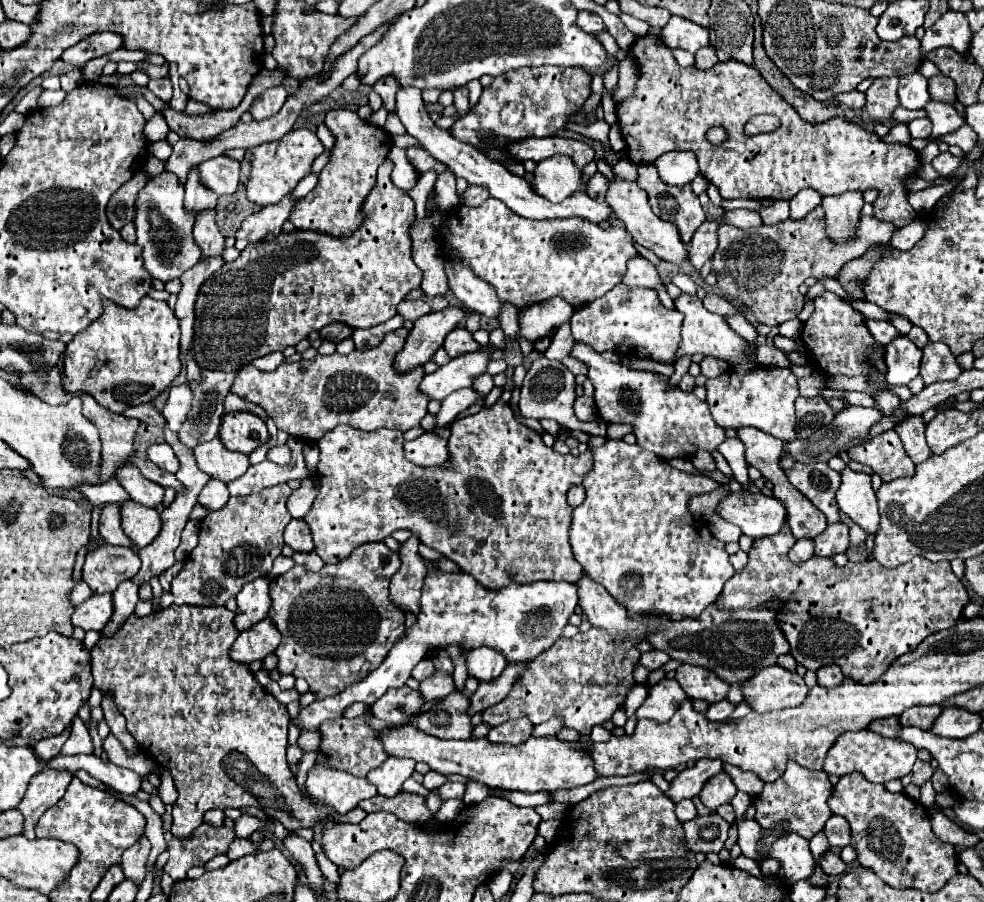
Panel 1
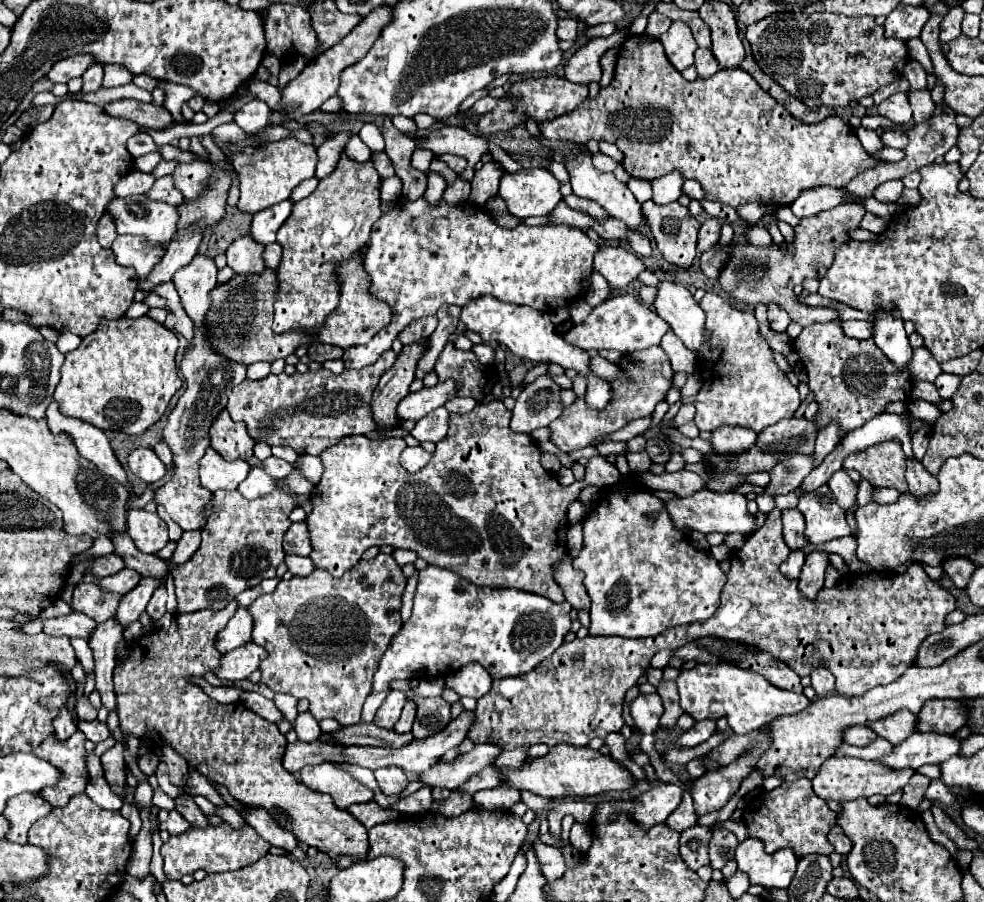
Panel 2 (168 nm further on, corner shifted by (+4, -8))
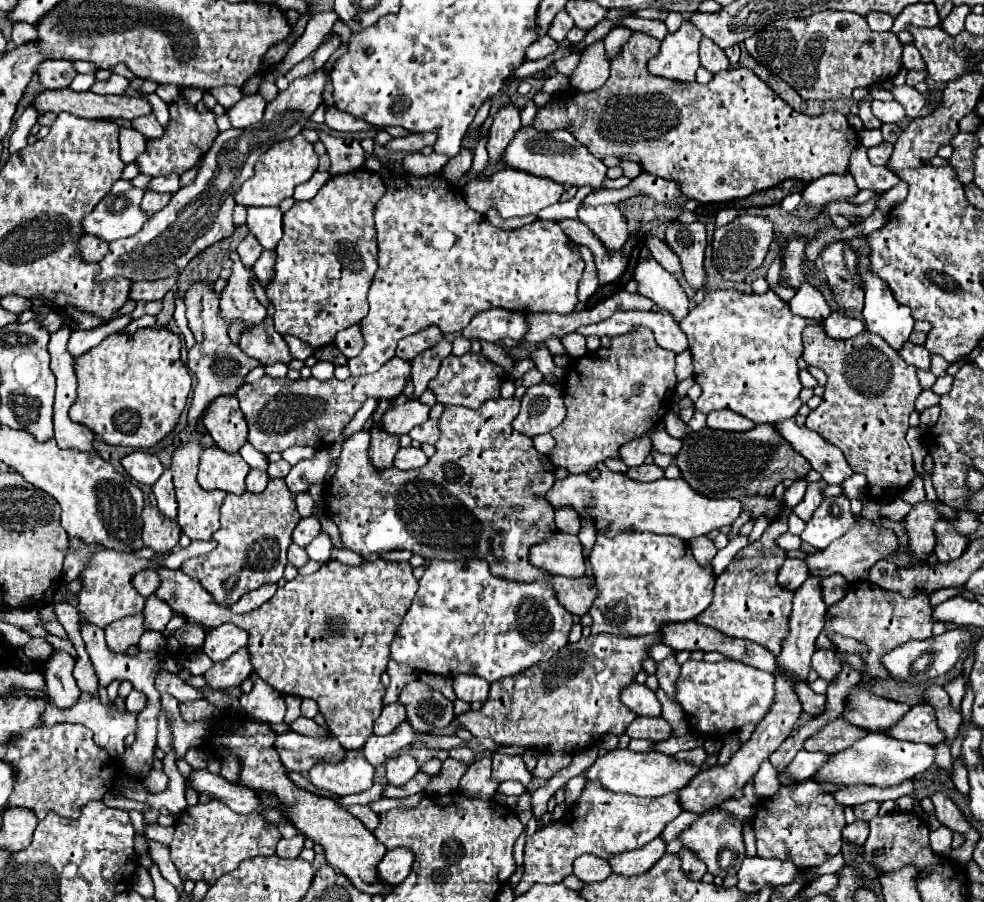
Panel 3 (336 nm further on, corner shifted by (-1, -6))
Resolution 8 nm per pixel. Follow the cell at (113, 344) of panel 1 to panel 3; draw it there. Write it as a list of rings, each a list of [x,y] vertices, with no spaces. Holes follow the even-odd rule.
[[[144,328],[136,334],[110,334],[96,348],[76,358],[78,398],[70,408],[70,418],[90,428],[106,444],[152,448],[166,438],[178,424],[178,418],[186,406],[190,392],[190,374],[180,360],[180,338],[164,328]]]

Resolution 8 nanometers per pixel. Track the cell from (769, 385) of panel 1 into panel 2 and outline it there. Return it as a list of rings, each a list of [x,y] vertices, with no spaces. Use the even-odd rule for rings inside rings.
[[[707,292],[699,306],[707,314],[707,330],[711,332],[711,354],[699,358],[699,364],[703,364],[703,386],[695,400],[699,430],[713,432],[721,426],[743,426],[761,432],[783,418],[791,418],[801,404],[799,392],[777,368],[771,348],[759,336],[755,316],[729,306],[713,292]]]

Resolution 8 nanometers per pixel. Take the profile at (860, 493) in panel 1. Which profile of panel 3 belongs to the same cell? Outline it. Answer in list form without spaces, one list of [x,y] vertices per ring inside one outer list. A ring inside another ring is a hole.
[[[794,418],[778,422],[774,428],[798,454],[810,462],[816,472],[822,474],[822,480],[828,484],[842,484],[848,476],[852,476],[844,454],[828,440],[824,440],[818,432],[808,430],[806,426],[798,426]]]

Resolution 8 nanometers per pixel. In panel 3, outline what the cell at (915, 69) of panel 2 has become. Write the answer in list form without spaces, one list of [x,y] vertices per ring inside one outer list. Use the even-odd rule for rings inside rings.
[[[904,44],[904,54],[902,54],[902,64],[906,70],[924,70],[924,60],[920,58],[920,52],[916,50],[914,44]]]

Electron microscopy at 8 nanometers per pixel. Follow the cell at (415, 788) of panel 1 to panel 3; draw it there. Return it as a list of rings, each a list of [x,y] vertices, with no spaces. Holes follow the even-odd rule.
[[[490,756],[474,762],[460,780],[462,794],[468,798],[480,798],[480,800],[490,800],[494,792],[498,790],[498,786],[500,784],[492,780],[492,758]]]

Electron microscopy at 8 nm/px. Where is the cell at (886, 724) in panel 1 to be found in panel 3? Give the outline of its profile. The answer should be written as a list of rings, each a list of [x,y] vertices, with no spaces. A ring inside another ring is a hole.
[[[842,716],[834,722],[820,728],[816,734],[812,734],[804,742],[804,750],[808,752],[824,752],[824,754],[836,754],[840,750],[846,750],[860,738],[864,738],[868,732],[846,722]]]

